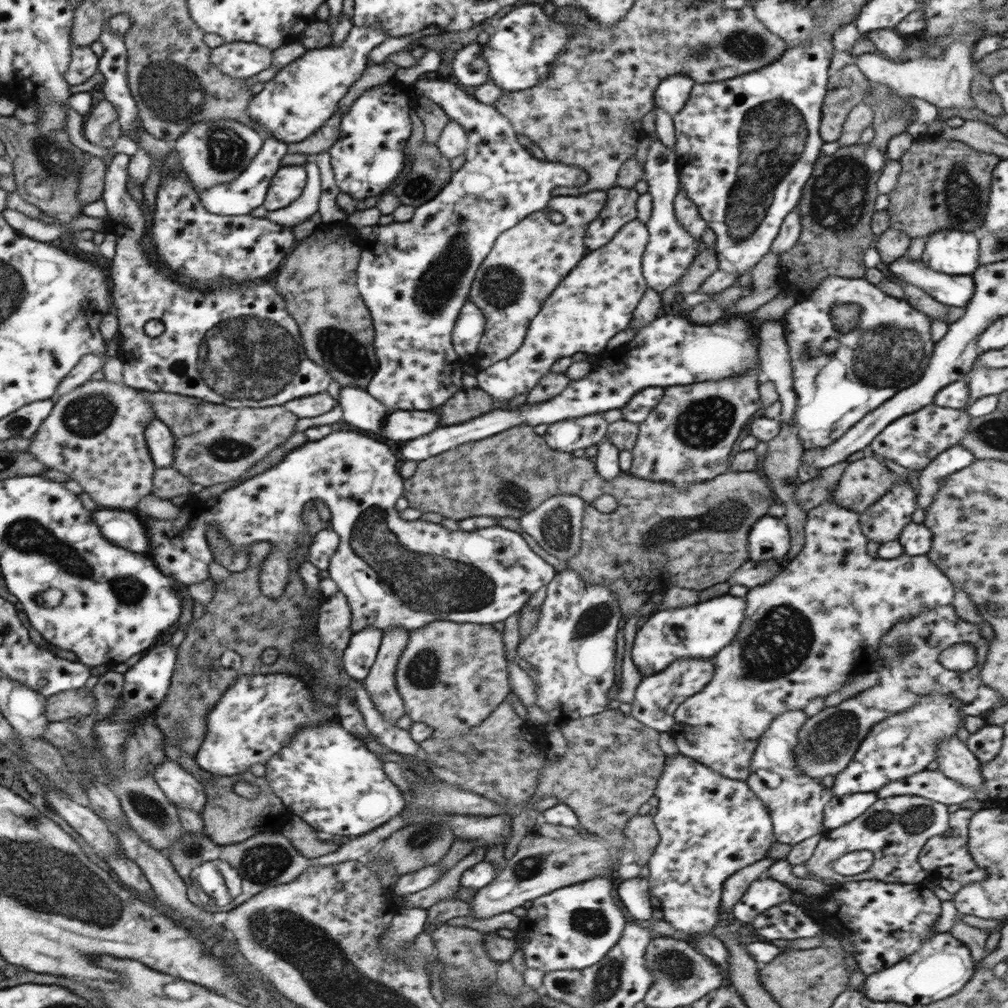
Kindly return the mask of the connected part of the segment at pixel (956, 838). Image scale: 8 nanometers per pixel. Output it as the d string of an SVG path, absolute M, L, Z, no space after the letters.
M966 808L950 813L949 830L942 836L929 838L918 855L921 867L927 871L927 879L952 895L955 895L968 883L978 882L987 877L987 872L976 866L967 850L968 825L974 813L971 809Z

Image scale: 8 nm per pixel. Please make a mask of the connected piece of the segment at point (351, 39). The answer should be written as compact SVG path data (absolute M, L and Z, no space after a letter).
M353 26L339 45L307 50L279 69L272 80L264 83L263 91L252 96L248 104L249 118L257 124L255 128L261 130L259 134L269 134L290 146L317 132L335 113L337 104L345 101L349 88L367 69L370 51L388 37L391 34L380 27Z

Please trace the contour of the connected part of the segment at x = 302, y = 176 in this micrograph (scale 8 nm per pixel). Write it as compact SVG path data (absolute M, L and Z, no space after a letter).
M281 166L270 182L264 208L267 211L281 210L297 200L307 182L307 171L302 166Z

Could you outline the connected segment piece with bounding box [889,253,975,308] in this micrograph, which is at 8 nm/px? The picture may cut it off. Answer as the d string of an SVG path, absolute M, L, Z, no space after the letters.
M902 255L889 265L896 278L918 286L934 300L947 306L965 308L974 296L975 282L968 274L944 274L929 268L921 259L912 261Z

